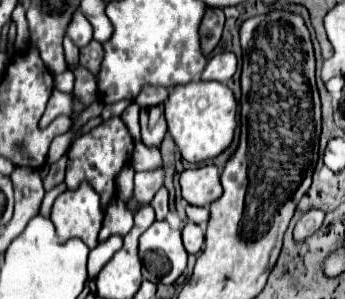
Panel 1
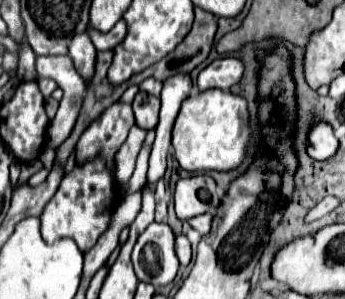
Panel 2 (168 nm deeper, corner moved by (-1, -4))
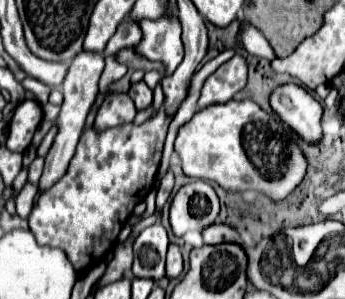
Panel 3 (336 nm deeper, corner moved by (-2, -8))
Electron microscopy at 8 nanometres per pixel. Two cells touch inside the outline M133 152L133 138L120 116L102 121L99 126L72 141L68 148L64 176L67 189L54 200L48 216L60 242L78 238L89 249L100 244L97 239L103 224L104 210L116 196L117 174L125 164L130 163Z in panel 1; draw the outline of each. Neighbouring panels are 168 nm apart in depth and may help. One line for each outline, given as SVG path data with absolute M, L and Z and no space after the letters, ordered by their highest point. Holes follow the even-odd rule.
M113 116L102 121L99 126L86 134L76 137L68 148L68 162L64 183L67 189L75 189L82 180L87 180L100 197L102 209L106 209L109 202L116 196L115 182L117 174L125 164L130 163L134 152L134 141L127 126L120 116Z
M87 180L80 181L77 188L66 189L60 196L57 196L52 207L50 207L50 216L48 217L60 242L65 242L69 238L78 238L89 249L93 249L100 244L97 239L102 227L101 224L103 224L104 209L102 209L100 197Z

